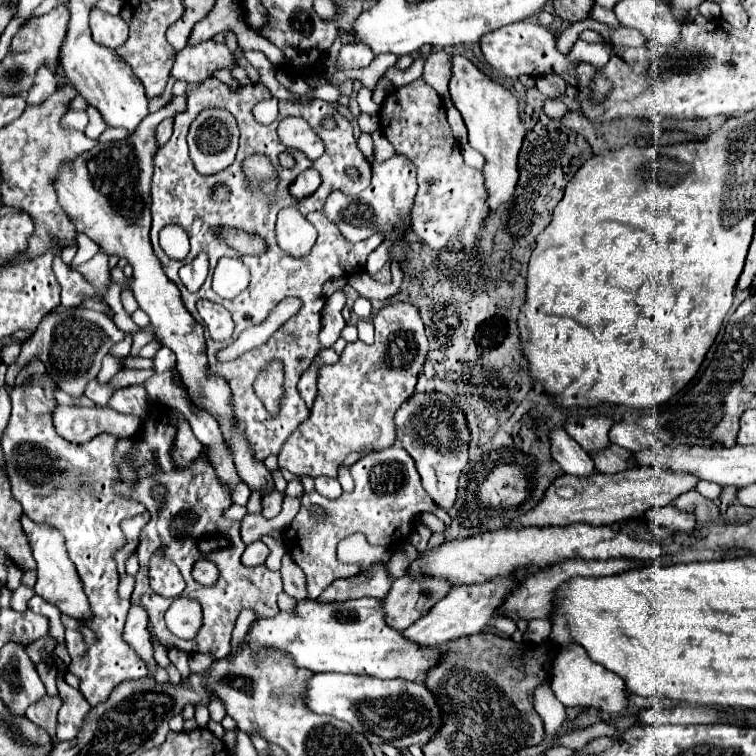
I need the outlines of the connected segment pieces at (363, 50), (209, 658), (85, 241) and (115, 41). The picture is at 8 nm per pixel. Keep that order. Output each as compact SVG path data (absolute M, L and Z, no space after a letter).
M347 43L341 47L337 55L337 65L339 69L363 69L373 61L373 53L365 45L357 43Z
M193 653L188 657L191 672L197 674L204 674L211 667L213 661L215 661L215 657L209 653Z
M77 233L77 245L79 245L79 249L77 249L77 255L73 259L73 265L79 265L79 263L89 261L99 251L97 243L93 243L87 235L81 235L81 233Z
M91 11L91 33L95 43L117 49L127 39L127 25L121 17L111 17L103 11Z

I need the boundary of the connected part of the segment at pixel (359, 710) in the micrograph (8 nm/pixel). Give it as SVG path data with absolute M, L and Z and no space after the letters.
M317 673L305 685L301 701L317 715L331 715L349 723L357 733L365 735L373 745L393 745L397 749L407 749L409 745L425 745L441 727L441 709L437 707L433 695L423 683L405 681L405 679L377 679L367 675Z

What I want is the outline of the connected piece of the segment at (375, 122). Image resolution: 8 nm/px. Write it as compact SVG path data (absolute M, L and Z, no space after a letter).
M359 113L359 115L357 115L357 123L359 123L361 131L365 131L365 133L373 133L373 131L379 129L379 117L377 117L377 115Z

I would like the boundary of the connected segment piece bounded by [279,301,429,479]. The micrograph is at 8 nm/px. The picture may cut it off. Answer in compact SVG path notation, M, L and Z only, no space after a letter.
M393 301L373 315L375 343L347 343L335 365L319 369L317 397L311 415L287 439L279 453L279 467L297 477L337 477L339 465L351 467L361 455L395 443L393 415L413 395L429 345L415 305Z

